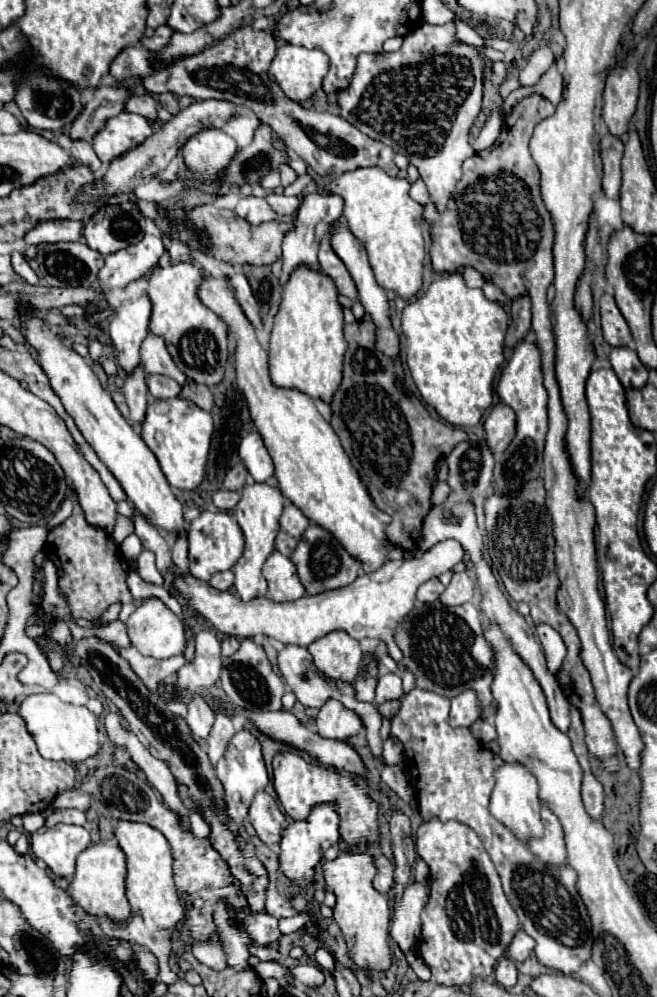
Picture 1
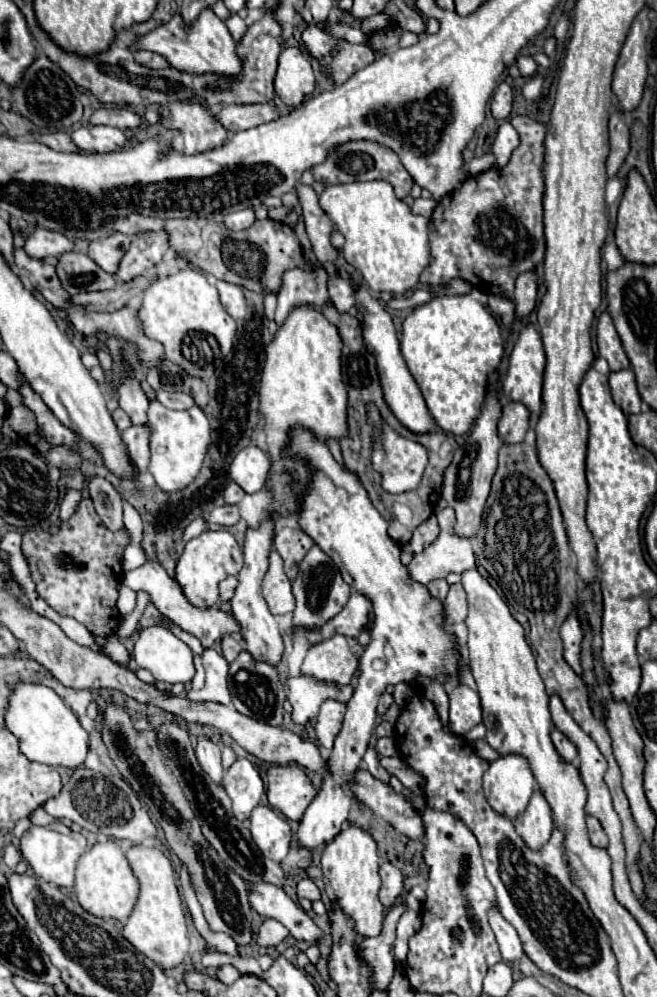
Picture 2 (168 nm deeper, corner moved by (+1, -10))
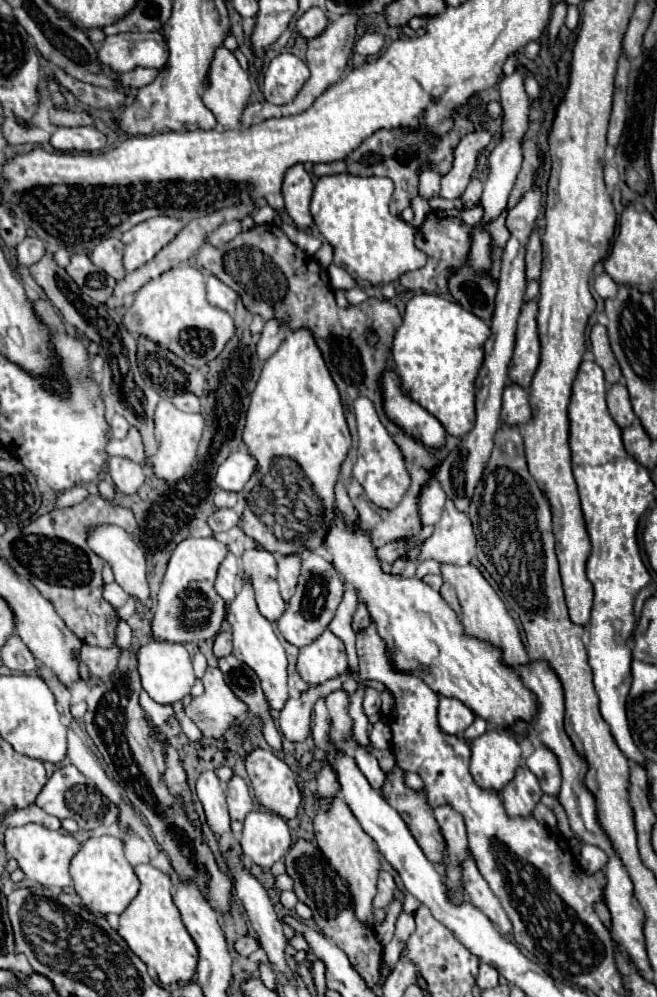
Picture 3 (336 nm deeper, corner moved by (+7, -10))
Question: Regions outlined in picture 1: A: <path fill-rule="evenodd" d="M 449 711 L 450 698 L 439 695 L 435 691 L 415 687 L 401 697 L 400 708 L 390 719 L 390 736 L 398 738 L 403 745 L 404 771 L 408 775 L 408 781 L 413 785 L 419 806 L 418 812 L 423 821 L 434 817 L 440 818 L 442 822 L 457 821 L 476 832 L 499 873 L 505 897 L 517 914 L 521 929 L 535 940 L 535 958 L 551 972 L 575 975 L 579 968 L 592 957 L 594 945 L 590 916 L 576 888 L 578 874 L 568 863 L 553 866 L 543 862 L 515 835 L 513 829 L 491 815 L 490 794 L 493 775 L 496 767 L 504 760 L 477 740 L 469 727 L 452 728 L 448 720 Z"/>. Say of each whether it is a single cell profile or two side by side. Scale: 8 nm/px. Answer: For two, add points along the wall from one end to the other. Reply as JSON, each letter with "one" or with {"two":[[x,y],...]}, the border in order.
{"A":"one"}

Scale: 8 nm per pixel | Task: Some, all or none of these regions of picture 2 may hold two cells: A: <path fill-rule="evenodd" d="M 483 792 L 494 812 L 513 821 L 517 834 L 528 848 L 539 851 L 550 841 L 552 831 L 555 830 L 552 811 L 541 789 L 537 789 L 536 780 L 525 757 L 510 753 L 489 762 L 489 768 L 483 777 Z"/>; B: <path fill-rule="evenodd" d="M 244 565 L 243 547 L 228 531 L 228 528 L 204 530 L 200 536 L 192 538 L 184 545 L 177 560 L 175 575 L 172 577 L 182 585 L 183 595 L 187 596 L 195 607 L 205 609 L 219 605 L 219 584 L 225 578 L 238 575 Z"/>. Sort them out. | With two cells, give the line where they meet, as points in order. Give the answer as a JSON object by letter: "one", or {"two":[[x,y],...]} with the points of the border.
{"A":{"two":[[536,788],[525,810],[513,821]]},"B":"one"}

